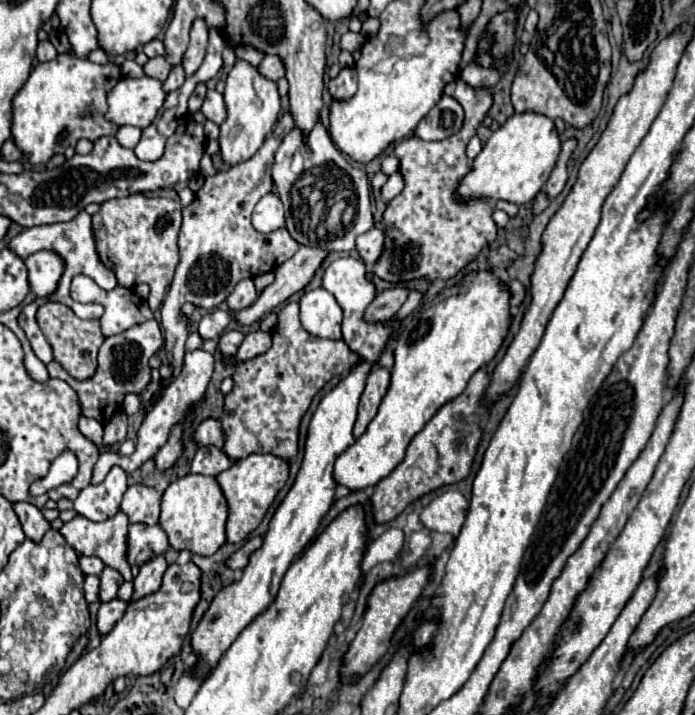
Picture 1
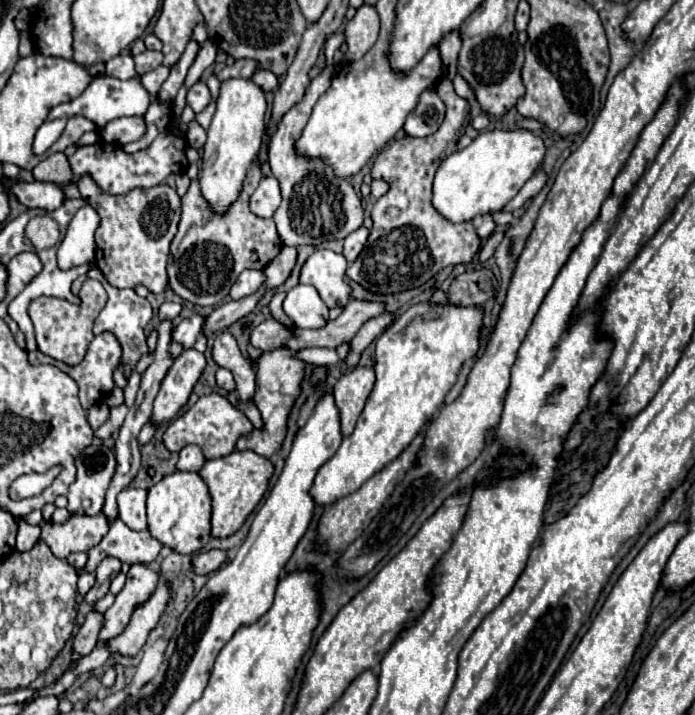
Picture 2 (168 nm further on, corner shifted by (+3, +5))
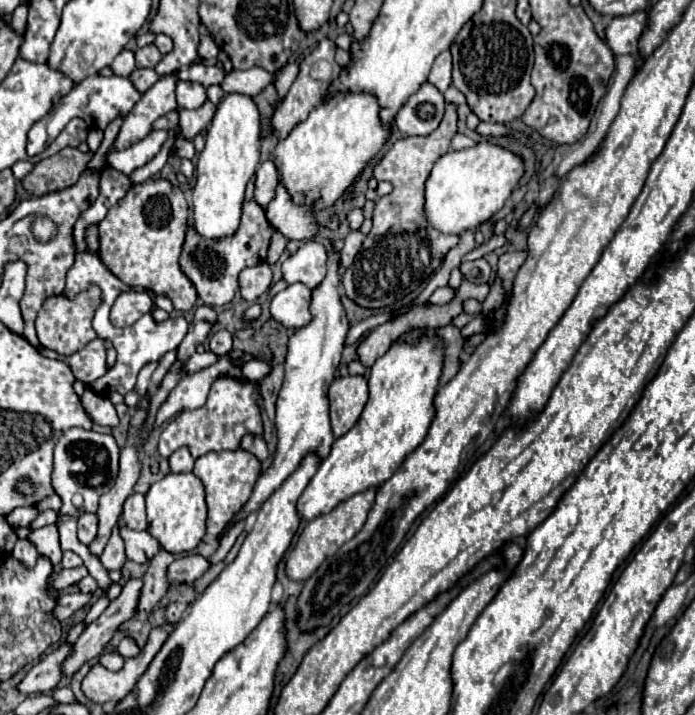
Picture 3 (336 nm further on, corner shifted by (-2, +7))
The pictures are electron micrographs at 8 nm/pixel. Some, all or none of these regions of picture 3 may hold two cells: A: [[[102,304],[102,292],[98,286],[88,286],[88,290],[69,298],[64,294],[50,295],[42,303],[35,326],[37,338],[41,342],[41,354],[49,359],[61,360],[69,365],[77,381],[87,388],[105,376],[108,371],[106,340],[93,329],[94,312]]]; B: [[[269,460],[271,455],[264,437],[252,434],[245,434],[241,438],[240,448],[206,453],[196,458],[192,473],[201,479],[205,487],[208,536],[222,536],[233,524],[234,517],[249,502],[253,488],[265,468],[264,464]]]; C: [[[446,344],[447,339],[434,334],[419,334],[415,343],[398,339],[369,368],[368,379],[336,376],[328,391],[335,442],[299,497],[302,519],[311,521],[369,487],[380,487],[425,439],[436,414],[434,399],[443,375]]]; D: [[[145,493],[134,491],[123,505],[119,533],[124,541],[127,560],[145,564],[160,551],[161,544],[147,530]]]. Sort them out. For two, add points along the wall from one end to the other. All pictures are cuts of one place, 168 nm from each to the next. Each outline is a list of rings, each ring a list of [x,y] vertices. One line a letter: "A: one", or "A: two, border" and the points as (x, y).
A: two, border (98, 336), (70, 355), (63, 355), (52, 349), (42, 348)
B: two, border (239, 448), (248, 450), (264, 463)
C: two, border (368, 379), (368, 398), (360, 415), (348, 431), (335, 438)
D: two, border (121, 522), (130, 528), (145, 530)

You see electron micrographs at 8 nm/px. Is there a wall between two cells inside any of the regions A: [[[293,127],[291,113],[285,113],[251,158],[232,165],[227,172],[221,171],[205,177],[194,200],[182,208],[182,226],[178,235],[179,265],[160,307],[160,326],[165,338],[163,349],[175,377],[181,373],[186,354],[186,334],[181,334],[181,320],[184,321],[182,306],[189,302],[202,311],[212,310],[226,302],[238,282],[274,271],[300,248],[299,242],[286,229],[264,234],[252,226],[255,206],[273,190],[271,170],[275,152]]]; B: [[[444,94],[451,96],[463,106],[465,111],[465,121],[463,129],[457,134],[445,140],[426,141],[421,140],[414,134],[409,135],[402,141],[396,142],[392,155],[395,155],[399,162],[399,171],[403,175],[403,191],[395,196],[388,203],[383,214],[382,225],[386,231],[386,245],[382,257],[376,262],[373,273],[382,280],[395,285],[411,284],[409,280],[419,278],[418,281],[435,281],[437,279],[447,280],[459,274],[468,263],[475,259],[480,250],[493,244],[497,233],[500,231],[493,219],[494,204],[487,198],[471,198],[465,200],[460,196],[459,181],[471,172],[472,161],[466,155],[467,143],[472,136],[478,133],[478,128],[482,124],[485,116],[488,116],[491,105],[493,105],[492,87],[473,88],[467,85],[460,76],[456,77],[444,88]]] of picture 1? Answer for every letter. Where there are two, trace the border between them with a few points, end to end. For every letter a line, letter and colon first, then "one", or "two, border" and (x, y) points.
A: one
B: one

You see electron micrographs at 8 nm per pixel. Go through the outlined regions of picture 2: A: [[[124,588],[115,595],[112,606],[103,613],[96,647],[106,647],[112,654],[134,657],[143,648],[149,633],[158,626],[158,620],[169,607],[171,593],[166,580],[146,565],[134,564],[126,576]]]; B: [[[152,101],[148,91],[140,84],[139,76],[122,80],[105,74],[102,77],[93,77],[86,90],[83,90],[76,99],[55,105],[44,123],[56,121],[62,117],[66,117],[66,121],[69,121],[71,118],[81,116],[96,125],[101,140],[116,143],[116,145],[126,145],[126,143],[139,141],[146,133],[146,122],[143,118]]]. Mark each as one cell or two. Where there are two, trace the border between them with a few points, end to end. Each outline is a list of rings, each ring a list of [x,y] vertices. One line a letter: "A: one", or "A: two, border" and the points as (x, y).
A: two, border (159, 578), (153, 593), (132, 612), (126, 626), (106, 646)
B: two, border (142, 118), (135, 115), (119, 116), (110, 120), (99, 130)

